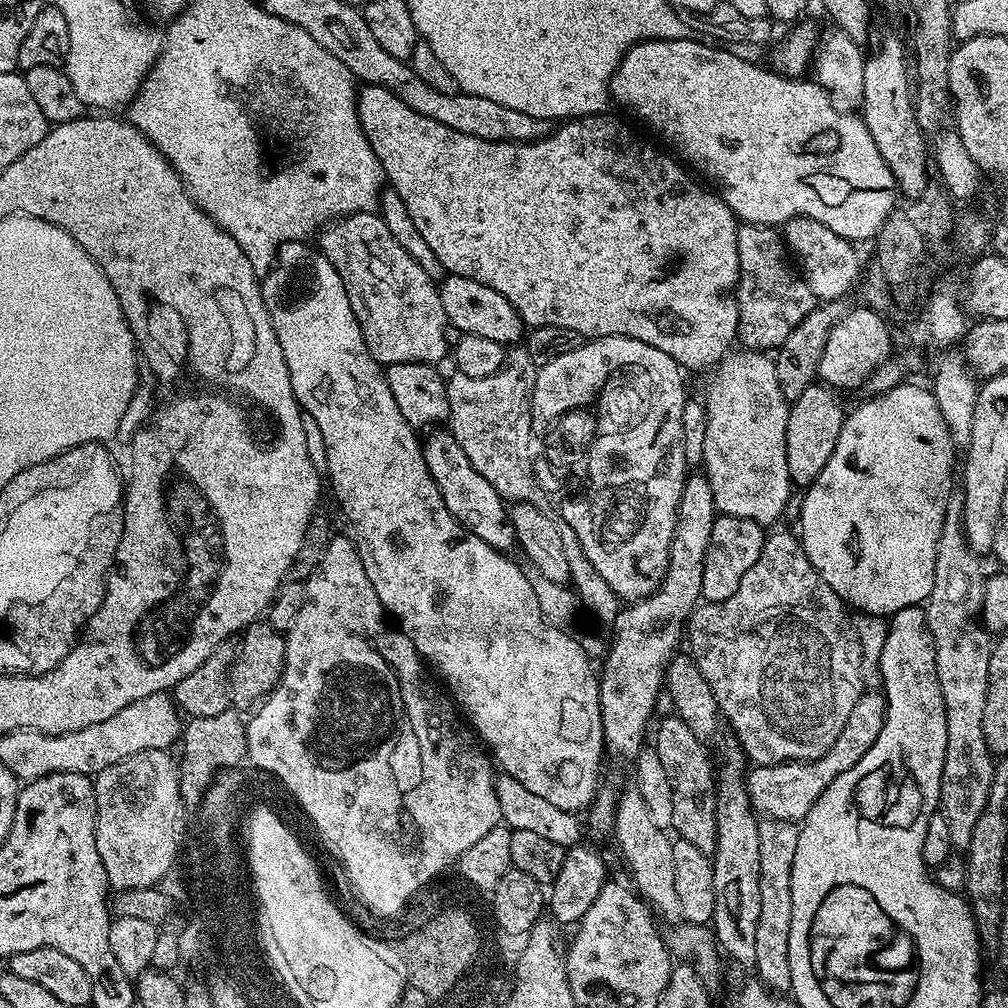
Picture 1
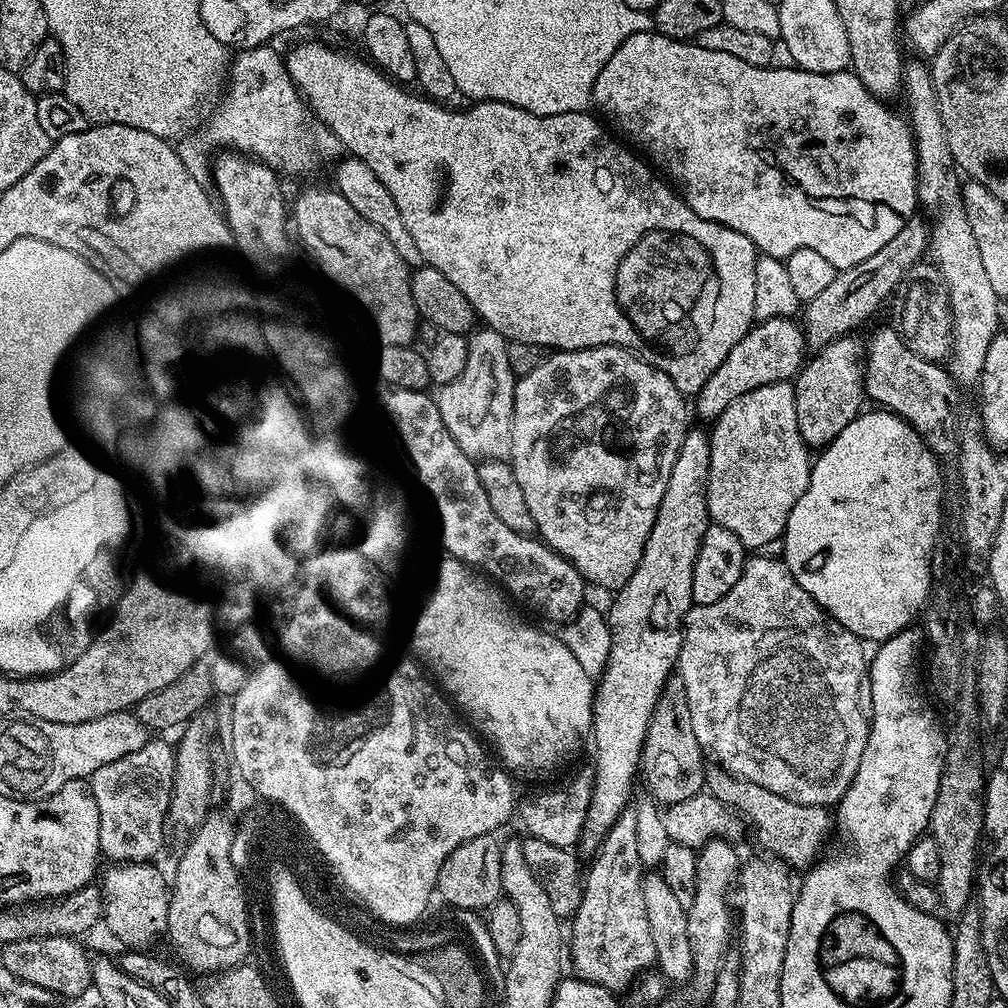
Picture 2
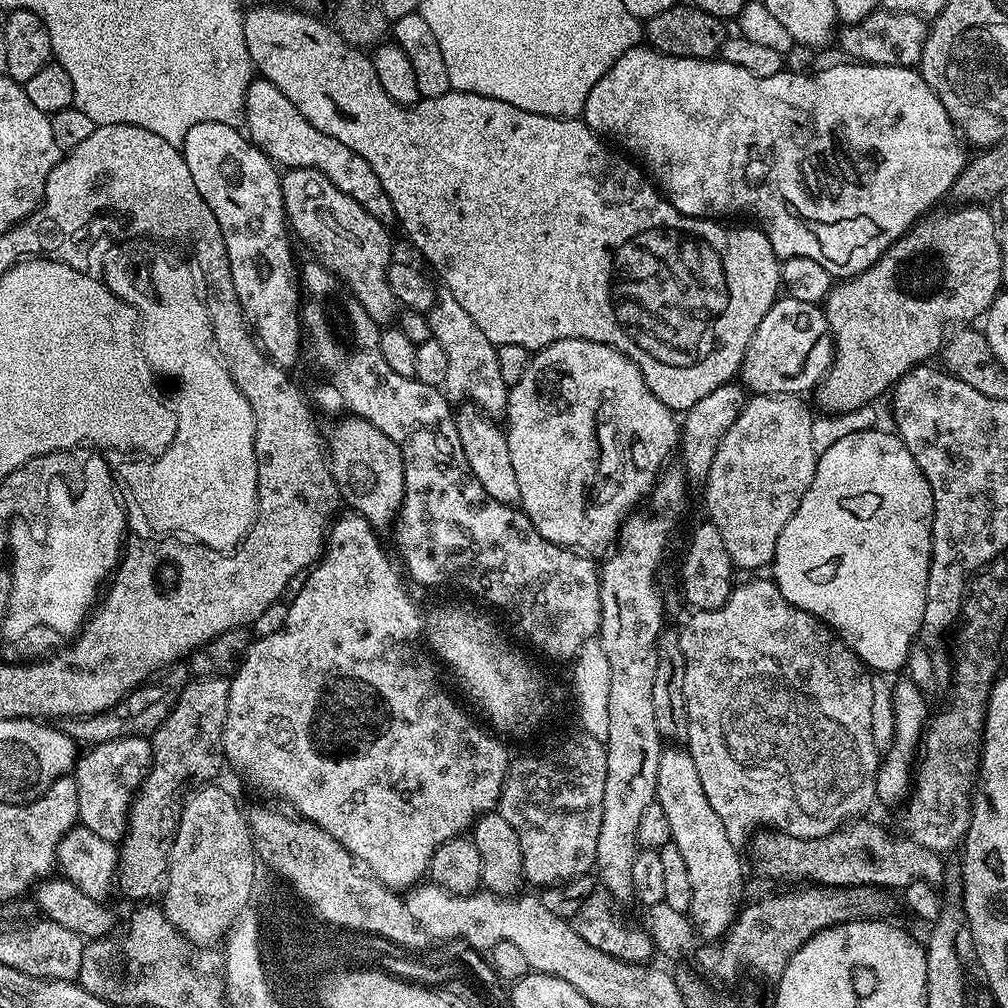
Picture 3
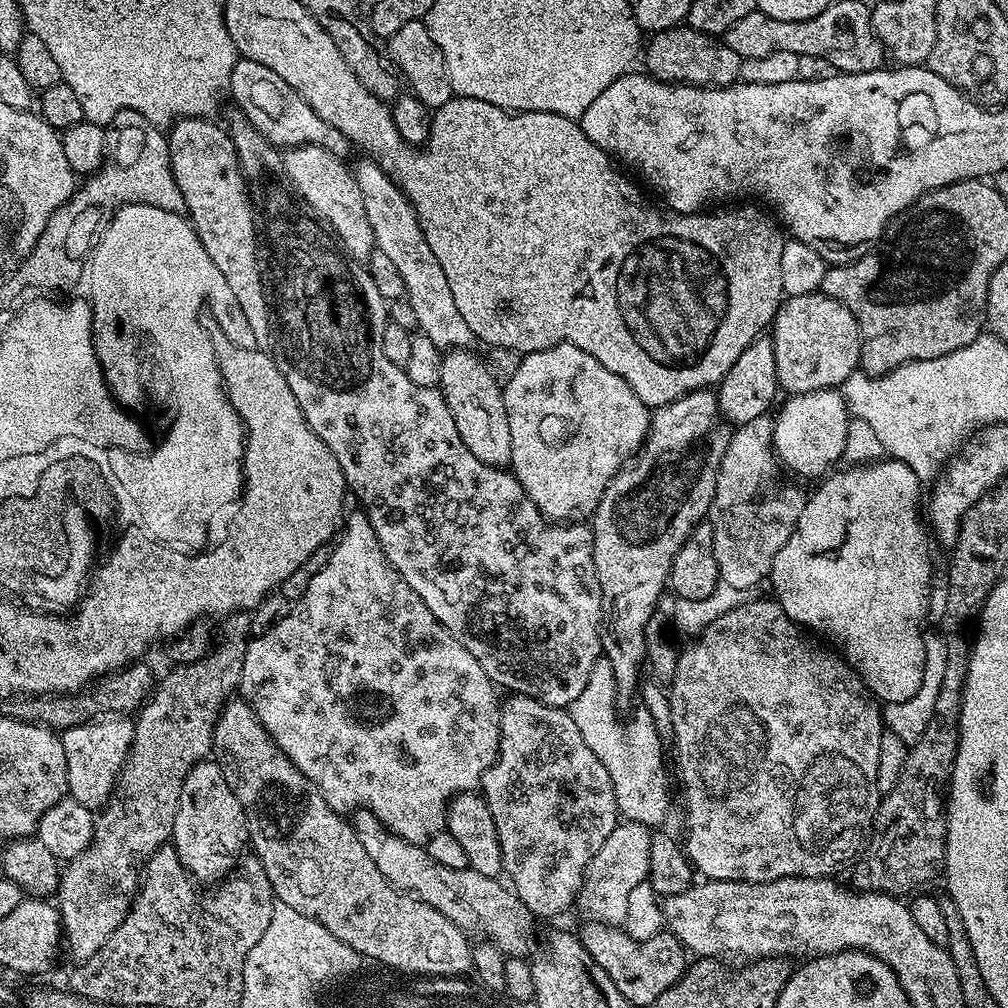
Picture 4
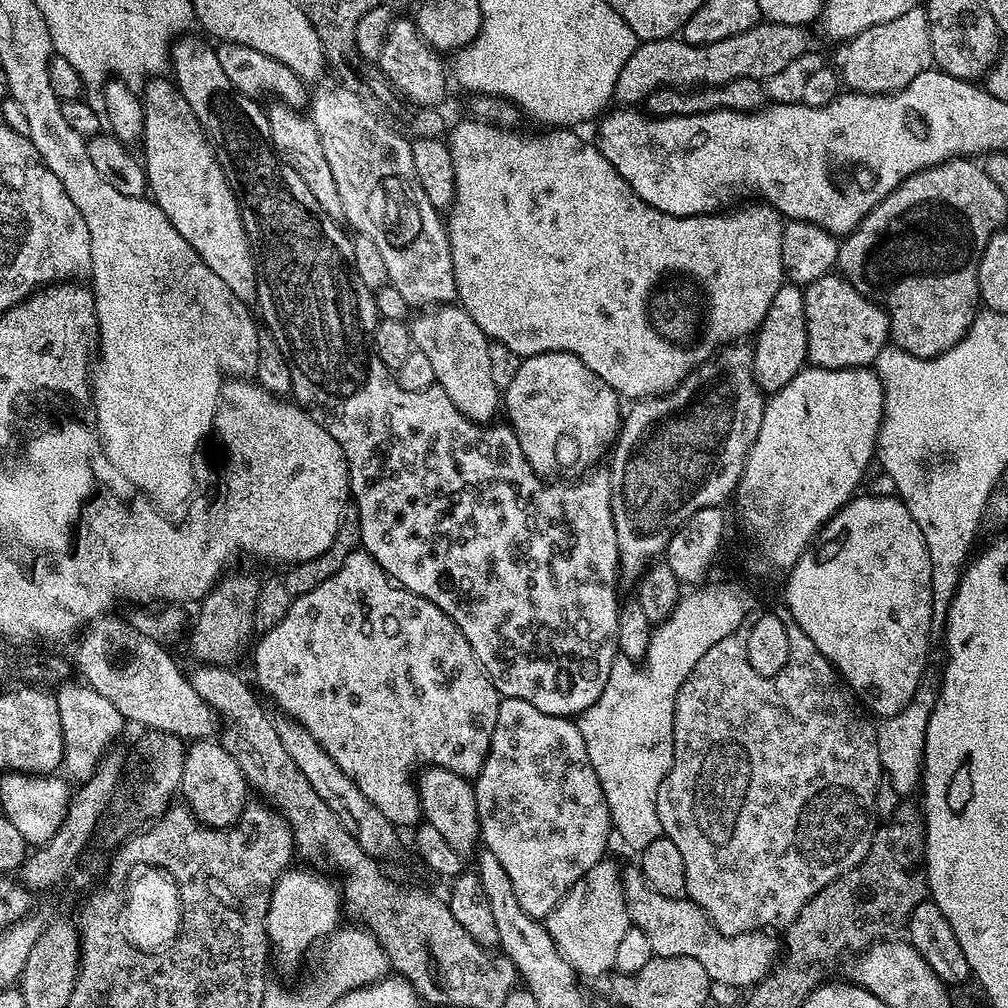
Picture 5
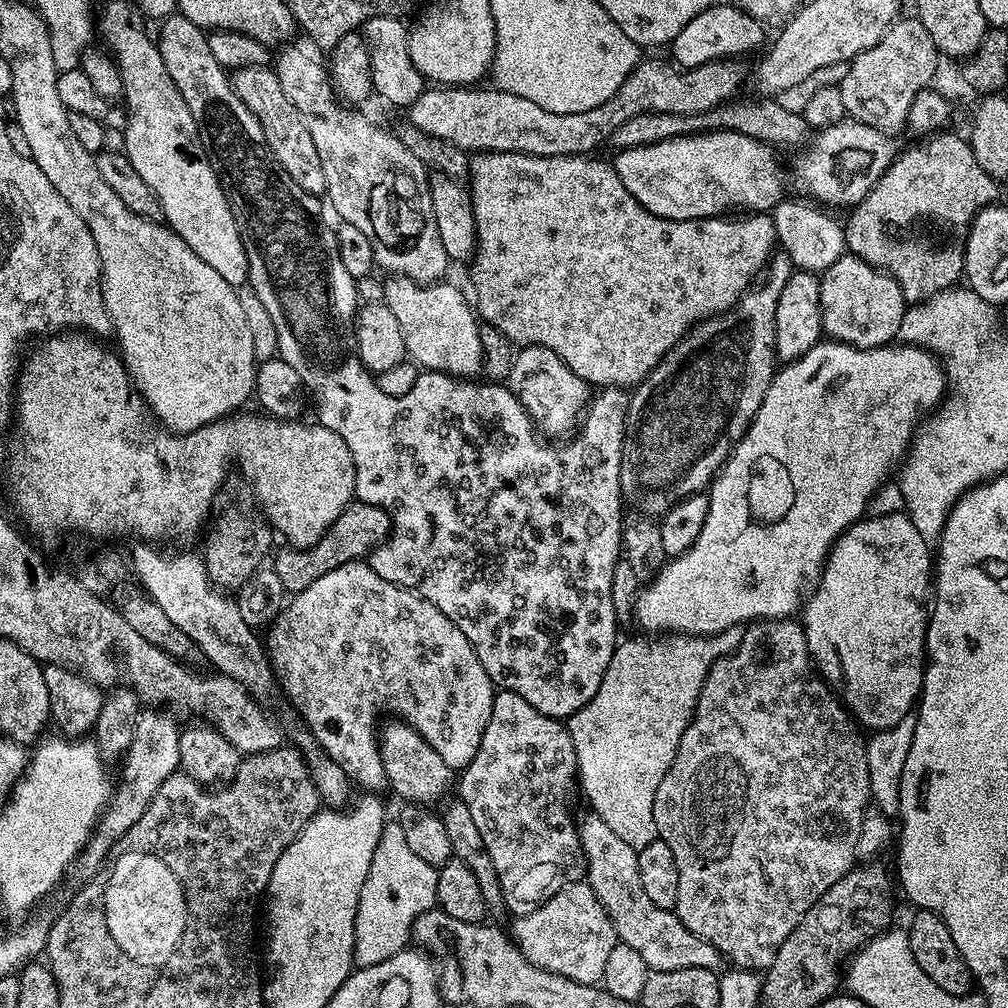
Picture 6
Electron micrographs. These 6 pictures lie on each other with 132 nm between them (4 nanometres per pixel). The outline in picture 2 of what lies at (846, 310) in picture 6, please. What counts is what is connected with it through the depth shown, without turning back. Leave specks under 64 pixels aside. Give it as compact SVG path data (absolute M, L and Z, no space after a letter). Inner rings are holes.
M783 316L759 321L748 329L738 346L734 346L734 350L726 354L722 366L718 366L714 374L710 374L706 386L702 386L702 390L695 393L695 415L697 412L707 422L715 422L722 410L726 410L726 406L734 402L734 398L750 394L750 390L758 390L758 386L791 381L806 363L804 352L806 353L804 330L795 319Z

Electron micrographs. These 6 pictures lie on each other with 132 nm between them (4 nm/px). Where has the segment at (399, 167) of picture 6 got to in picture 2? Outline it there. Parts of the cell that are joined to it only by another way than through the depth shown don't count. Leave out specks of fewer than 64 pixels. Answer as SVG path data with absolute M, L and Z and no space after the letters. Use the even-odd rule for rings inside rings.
M487 326L471 333L468 342L468 366L460 377L449 384L439 385L434 399L446 428L462 446L462 450L477 462L489 460L504 460L512 454L512 423L514 422L514 406L516 405L517 375L512 370L512 363L508 357L508 348L502 334Z

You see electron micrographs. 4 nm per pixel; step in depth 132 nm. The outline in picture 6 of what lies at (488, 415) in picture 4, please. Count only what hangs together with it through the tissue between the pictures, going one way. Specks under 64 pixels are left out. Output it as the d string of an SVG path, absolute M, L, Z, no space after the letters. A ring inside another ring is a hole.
M395 274L389 275L383 283L383 303L388 305L390 314L398 318L398 326L402 326L404 351L421 369L430 372L444 372L447 376L457 378L476 378L481 375L484 366L480 338L481 325L478 323L477 313L467 295L464 297L454 285L448 284L449 282L417 286L410 278Z

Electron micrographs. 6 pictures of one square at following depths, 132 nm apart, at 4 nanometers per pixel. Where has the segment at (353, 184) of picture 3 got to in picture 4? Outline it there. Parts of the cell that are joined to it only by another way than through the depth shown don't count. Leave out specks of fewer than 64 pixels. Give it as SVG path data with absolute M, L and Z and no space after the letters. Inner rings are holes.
M243 58L237 59L230 74L228 92L236 103L235 107L244 113L244 119L250 121L277 149L287 150L297 148L300 144L313 144L330 150L330 154L335 156L347 157L350 145L346 134L342 134L342 130L334 130L330 122L318 118L318 114L310 110L310 102L306 102L302 94L286 86L286 82L282 82L282 78L278 78L278 74L270 70L270 66L261 66L259 62Z

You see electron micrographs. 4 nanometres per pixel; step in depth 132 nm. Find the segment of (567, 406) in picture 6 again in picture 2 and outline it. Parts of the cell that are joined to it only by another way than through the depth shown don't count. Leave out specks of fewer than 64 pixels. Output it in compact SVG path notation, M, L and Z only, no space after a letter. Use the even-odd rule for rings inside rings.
M615 344L579 348L573 352L553 351L545 355L538 370L530 370L530 374L517 379L510 457L512 469L526 494L544 543L573 561L585 581L592 583L593 580L600 588L619 590L634 574L632 564L639 566L636 556L641 559L644 556L640 540L646 540L644 532L652 533L648 524L654 526L656 521L652 519L651 510L659 509L656 500L662 502L660 492L666 494L664 476L669 476L668 464L674 464L672 456L678 458L676 444L682 446L683 440L677 433L687 434L690 427L690 404L684 400L687 400L685 393L674 386L666 373L640 359L635 352L617 348ZM612 380L632 380L632 384L636 384L634 419L640 428L644 428L644 444L656 444L656 468L652 468L652 476L648 476L644 468L640 468L640 472L632 472L632 464L624 464L624 460L616 460L616 456L608 452L576 450L563 464L552 464L552 460L548 460L548 452L544 452L544 435L548 428L552 428L560 416L573 410L581 411L580 388L610 390ZM600 480L620 480L620 484L624 484L623 512L616 512L616 516L636 524L636 528L628 528L628 536L620 536L620 544L616 544L620 552L587 551L584 536L588 530L584 516L576 516L576 488L580 488L580 496L588 496L588 492L592 492L592 484L600 484ZM563 512L572 512L572 516L563 515Z

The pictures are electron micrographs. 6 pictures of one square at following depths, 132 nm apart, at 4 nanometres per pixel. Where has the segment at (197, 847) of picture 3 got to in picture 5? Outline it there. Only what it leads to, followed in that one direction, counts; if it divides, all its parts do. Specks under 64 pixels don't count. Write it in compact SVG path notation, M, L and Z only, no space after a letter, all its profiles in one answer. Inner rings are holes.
M215 739L191 741L184 753L179 795L196 819L207 828L229 828L243 814L250 800L250 789L238 762Z

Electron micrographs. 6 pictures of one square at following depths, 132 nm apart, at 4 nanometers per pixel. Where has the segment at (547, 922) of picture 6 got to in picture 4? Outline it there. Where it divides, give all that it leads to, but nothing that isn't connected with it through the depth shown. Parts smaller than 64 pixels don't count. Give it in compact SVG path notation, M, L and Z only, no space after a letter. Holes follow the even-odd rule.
M621 821L602 842L594 858L584 871L580 887L578 909L589 921L597 924L623 925L626 905L634 886L645 883L649 872L651 829L644 824Z

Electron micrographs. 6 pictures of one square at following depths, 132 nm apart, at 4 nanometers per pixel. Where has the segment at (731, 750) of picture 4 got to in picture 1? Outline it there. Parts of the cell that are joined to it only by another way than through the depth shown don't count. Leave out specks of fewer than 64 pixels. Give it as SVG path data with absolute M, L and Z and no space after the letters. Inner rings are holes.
M776 532L773 536L771 533L765 539L758 562L754 562L754 566L750 566L750 570L746 570L738 590L734 590L734 594L730 594L730 598L726 598L726 602L714 602L713 604L704 602L692 613L690 623L686 628L686 644L692 647L688 647L690 655L695 660L702 678L706 680L713 692L719 715L725 721L728 719L728 724L732 727L733 734L736 735L733 736L735 743L743 748L745 757L753 765L771 766L786 764L790 760L817 760L822 758L822 754L826 754L826 750L830 750L830 746L834 746L838 734L842 734L842 726L846 726L846 718L850 718L850 710L854 710L854 702L858 702L858 698L866 688L860 673L862 666L860 643L850 616L848 620L847 611L849 612L849 609L843 598L834 594L834 590L830 590L830 586L826 586L826 582L820 577L818 570L814 570L814 566L810 566L810 558L806 558L804 547L800 545L799 539L793 533L791 536L788 532Z

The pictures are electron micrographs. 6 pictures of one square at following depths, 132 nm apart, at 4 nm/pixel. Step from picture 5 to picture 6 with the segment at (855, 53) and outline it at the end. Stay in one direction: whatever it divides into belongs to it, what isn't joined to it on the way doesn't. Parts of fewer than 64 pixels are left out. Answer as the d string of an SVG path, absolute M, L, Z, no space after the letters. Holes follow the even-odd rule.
M919 18L904 19L897 19L877 44L851 60L846 78L838 86L847 115L885 134L896 134L907 125L914 98L936 76L938 53L934 38L930 38Z

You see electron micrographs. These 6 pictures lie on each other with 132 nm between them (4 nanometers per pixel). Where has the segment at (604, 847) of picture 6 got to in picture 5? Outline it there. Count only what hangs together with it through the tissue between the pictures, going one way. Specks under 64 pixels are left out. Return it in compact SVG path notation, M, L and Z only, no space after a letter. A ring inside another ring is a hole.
M638 870L625 871L622 879L629 921L646 934L655 955L694 958L694 962L702 962L702 970L706 970L709 981L725 984L734 990L751 989L773 971L778 960L778 940L768 936L772 934L755 930L736 936L724 936L693 900L666 898L665 895L658 894Z

